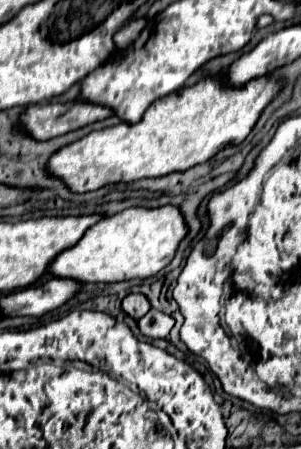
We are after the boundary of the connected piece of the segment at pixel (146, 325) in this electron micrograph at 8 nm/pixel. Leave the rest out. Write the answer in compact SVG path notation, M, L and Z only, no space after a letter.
M151 308L141 320L139 320L139 330L141 334L149 336L149 338L167 338L171 328L173 328L175 320L167 314L163 314L161 310Z

